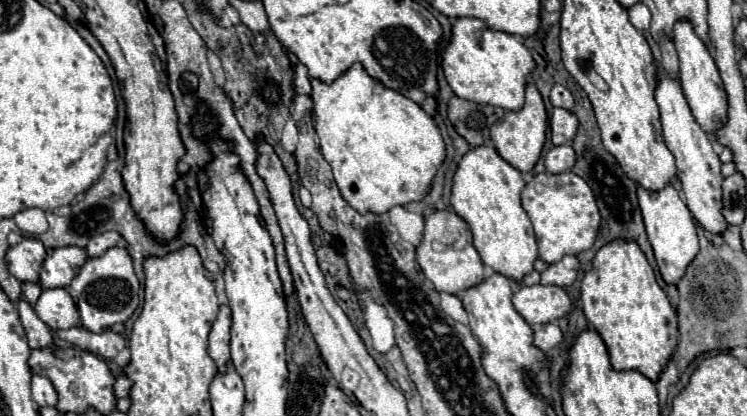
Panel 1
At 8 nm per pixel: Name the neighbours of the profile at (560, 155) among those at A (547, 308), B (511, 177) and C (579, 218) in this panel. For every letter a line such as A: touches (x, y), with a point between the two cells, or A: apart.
A: apart
B: apart
C: touches (558, 173)

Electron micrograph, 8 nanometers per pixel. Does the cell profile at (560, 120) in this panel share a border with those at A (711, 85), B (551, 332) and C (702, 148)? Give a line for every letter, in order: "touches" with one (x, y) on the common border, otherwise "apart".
A: apart
B: apart
C: apart

